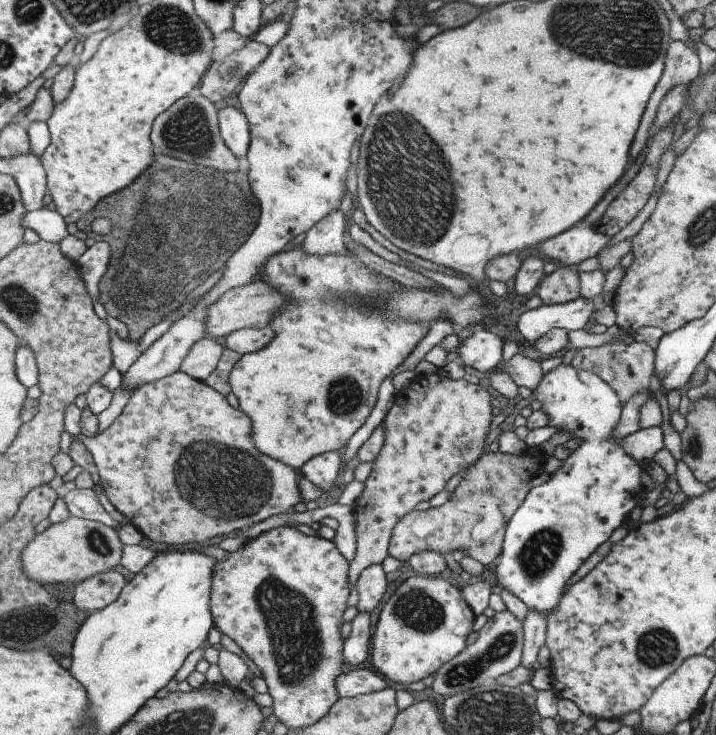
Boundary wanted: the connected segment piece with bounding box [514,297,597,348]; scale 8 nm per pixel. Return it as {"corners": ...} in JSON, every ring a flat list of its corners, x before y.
{"corners":[[578,297,569,303,544,305,539,309,527,308,514,326,528,345,534,348,536,341,552,329,563,327,567,332,583,329,594,312,596,301]]}

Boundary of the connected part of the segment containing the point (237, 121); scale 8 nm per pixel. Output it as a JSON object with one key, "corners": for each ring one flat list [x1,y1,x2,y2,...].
{"corners":[[231,106,218,112,220,134,228,148,243,162,246,161,251,145,251,128,241,108]]}

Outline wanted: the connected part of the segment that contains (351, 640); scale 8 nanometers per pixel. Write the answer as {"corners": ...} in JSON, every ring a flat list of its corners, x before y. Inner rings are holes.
{"corners":[[361,613,352,621,352,632,344,642,345,660,353,666,361,666,369,660,371,638,374,628,371,627,369,613]]}

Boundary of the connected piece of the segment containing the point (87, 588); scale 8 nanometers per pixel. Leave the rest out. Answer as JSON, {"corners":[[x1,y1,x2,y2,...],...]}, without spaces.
{"corners":[[117,570,102,573,76,584,73,600,81,610,93,614,116,602,127,585]]}

